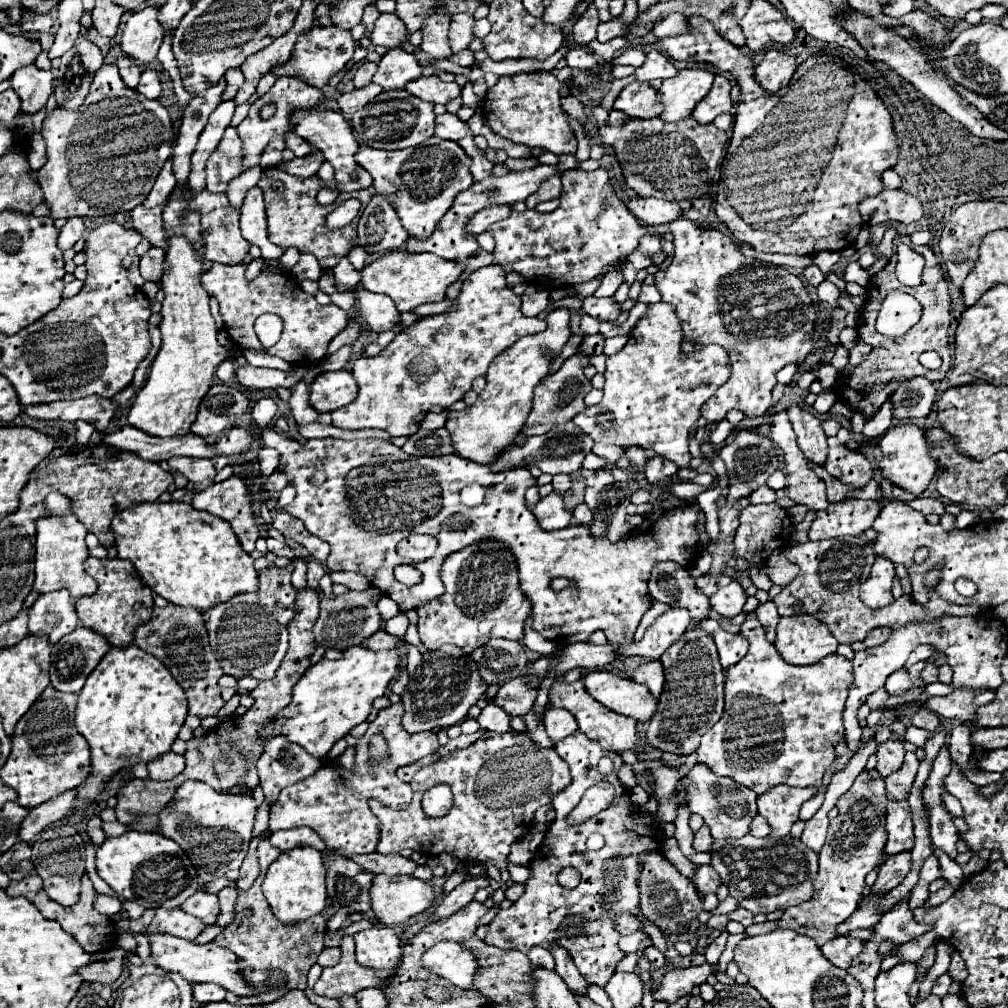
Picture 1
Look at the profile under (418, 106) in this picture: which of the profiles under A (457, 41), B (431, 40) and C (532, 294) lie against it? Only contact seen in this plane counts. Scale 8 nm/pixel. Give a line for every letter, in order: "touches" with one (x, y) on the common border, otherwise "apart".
A: apart
B: apart
C: apart

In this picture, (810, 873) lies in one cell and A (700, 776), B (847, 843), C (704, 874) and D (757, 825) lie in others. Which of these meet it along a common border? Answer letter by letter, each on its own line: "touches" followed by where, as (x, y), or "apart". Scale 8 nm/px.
A: touches (731, 837)
B: touches (813, 886)
C: touches (716, 873)
D: touches (758, 836)

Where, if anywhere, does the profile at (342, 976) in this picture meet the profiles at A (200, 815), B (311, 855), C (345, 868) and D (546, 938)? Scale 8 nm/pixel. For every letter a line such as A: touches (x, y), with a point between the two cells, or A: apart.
A: apart
B: apart
C: apart
D: apart

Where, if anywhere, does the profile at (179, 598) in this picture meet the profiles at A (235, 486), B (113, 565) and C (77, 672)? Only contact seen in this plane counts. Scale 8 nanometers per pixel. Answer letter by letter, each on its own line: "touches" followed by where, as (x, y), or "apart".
A: touches (226, 521)
B: touches (137, 573)
C: apart

